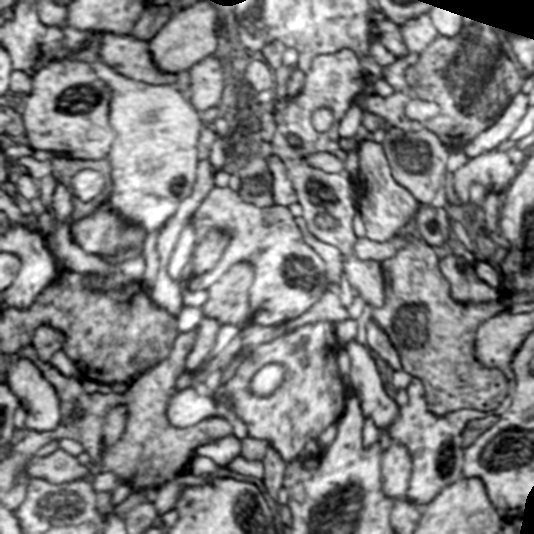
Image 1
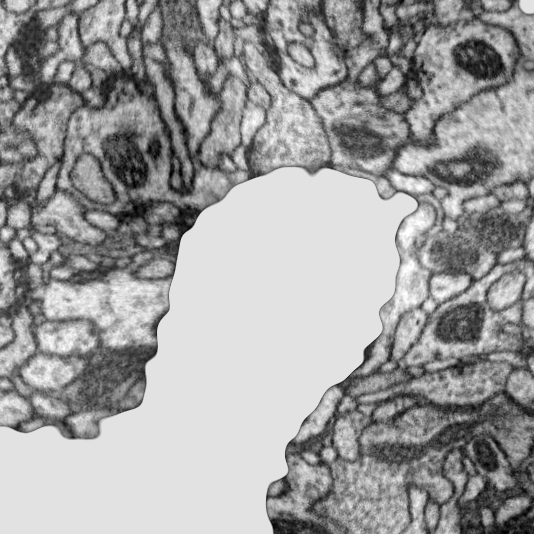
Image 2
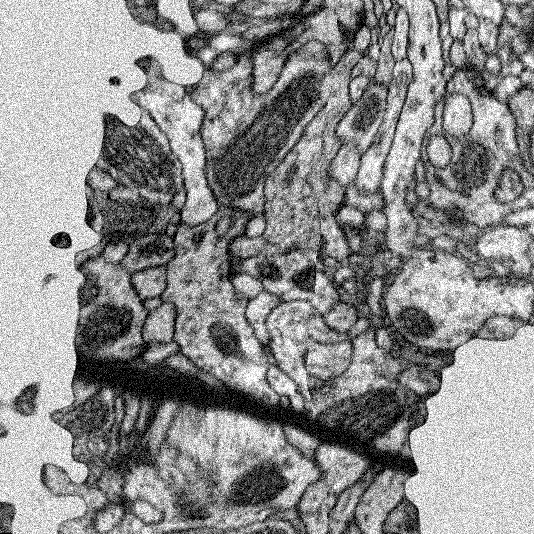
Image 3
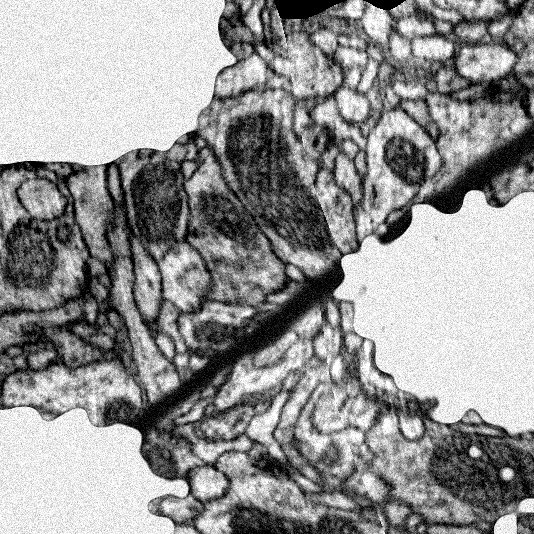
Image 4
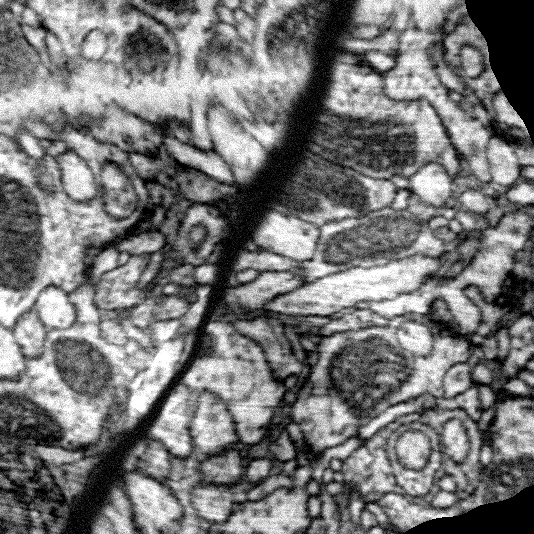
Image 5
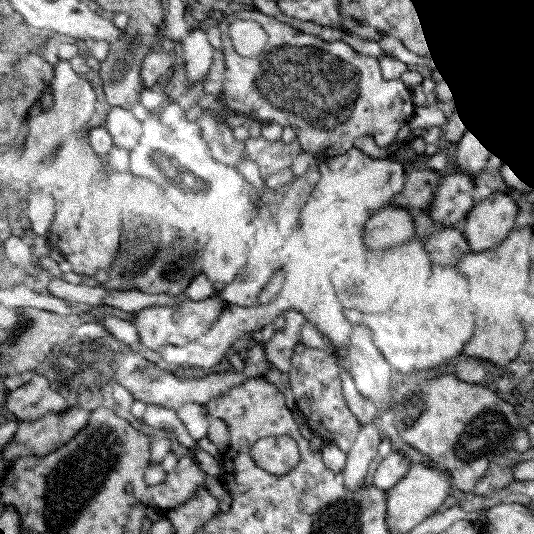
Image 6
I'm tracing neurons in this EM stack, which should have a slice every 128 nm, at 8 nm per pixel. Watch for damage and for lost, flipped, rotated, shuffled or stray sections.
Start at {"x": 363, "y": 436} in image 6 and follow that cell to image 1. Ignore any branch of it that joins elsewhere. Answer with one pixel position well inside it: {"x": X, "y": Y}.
{"x": 397, "y": 466}

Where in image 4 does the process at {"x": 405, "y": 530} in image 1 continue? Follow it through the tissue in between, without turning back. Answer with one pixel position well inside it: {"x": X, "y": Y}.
{"x": 184, "y": 508}

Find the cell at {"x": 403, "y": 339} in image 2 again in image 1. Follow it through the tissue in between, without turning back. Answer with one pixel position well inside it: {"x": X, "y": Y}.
{"x": 330, "y": 254}

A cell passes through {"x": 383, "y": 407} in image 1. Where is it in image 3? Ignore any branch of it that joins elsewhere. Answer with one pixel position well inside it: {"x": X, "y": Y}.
{"x": 210, "y": 322}

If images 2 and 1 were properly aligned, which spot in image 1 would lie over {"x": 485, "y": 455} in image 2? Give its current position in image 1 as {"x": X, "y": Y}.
{"x": 454, "y": 234}

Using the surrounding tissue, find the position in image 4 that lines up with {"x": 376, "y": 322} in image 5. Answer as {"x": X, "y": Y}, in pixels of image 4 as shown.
{"x": 71, "y": 235}

